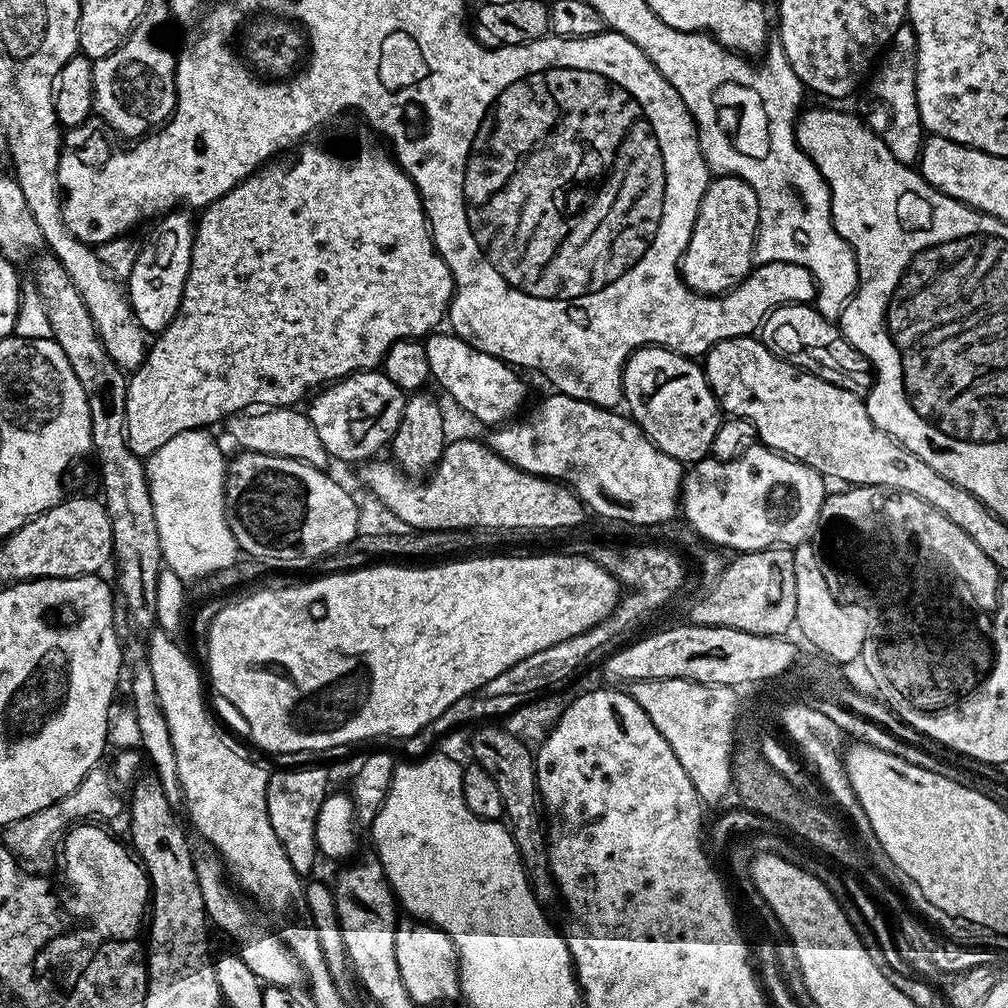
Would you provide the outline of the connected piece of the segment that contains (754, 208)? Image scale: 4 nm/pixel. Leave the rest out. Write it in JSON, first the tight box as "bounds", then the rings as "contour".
{"bounds":[680,174,759,294],"contour":[[[720,174],[709,179],[708,188],[700,199],[690,242],[686,246],[684,257],[680,260],[680,274],[684,278],[684,283],[694,292],[723,294],[729,288],[735,288],[736,285],[747,280],[749,272],[754,268],[756,233],[759,231],[758,194],[754,194],[751,186],[742,178],[727,174]]]}

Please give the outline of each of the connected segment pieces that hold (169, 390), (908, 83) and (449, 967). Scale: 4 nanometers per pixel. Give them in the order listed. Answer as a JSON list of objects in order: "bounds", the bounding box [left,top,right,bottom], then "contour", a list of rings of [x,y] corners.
[{"bounds":[126,126,454,458],"contour":[[[361,126],[352,136],[352,145],[340,140],[333,148],[297,147],[291,154],[281,155],[257,168],[241,184],[199,213],[200,220],[198,216],[194,224],[190,270],[186,274],[178,314],[174,314],[170,326],[166,326],[166,330],[153,339],[156,340],[153,344],[151,341],[146,358],[127,377],[126,426],[128,445],[134,455],[147,458],[158,450],[158,446],[166,446],[166,442],[189,432],[207,429],[207,424],[227,421],[253,406],[291,408],[299,405],[299,400],[309,395],[308,388],[331,385],[353,372],[379,369],[384,355],[396,340],[424,338],[436,332],[441,327],[440,323],[445,323],[454,291],[450,266],[446,266],[444,259],[436,252],[428,216],[414,182],[400,169],[393,153],[385,145],[384,149],[382,145],[375,144],[372,139],[373,133]]]},{"bounds":[858,26,926,166],"contour":[[[910,26],[896,31],[894,38],[879,57],[878,67],[871,73],[870,79],[863,85],[863,88],[859,93],[861,96],[860,109],[858,109],[863,123],[867,124],[871,132],[878,134],[882,142],[886,142],[890,154],[894,154],[898,162],[909,166],[915,165],[920,159],[920,149],[926,139],[926,129],[920,122],[920,111],[918,110],[916,35]]]},{"bounds":[394,918,461,1005],"contour":[[[415,918],[401,919],[396,929],[394,950],[402,982],[406,982],[406,990],[416,1005],[444,1004],[461,995],[460,959],[456,957],[454,942],[441,928]]]}]

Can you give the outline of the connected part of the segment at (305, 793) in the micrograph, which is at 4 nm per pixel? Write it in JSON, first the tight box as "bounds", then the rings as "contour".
{"bounds":[266,768,329,874],"contour":[[[284,768],[268,777],[266,810],[270,814],[270,826],[274,826],[274,834],[278,834],[278,842],[282,842],[286,858],[290,858],[290,866],[294,866],[298,874],[310,871],[318,861],[318,810],[322,810],[322,802],[329,792],[328,772],[324,768]]]}

